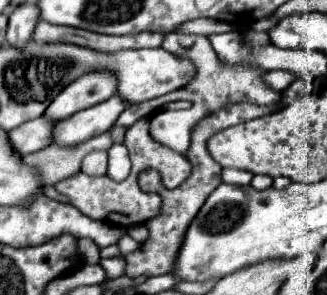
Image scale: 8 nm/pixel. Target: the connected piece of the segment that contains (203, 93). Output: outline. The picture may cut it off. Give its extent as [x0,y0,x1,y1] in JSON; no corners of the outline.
[115,32,281,128]

